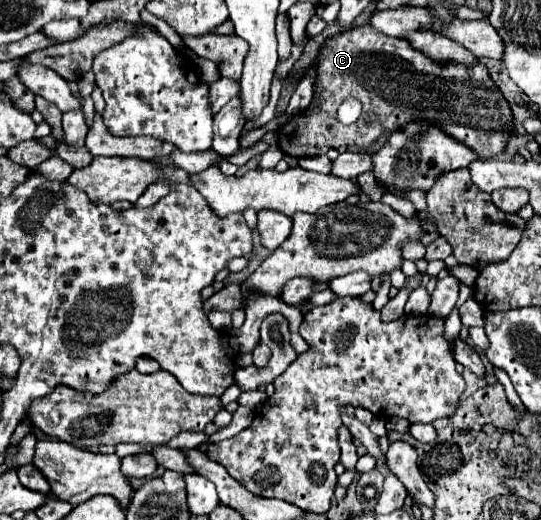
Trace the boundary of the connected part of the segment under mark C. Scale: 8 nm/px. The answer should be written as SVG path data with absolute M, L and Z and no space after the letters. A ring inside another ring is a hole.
M368 23L354 25L350 31L344 31L340 35L326 39L314 63L316 63L316 79L314 79L314 95L310 105L304 111L292 115L286 123L278 127L278 147L284 155L298 157L298 159L316 157L316 155L324 155L330 147L338 149L342 145L356 145L360 149L368 149L382 133L394 133L412 119L424 119L438 125L440 129L448 131L454 139L474 149L482 159L490 159L498 155L500 151L504 151L504 145L508 143L512 111L504 95L494 87L484 65L476 65L468 69L458 63L446 63L446 65L434 63L430 57L422 55L420 51L414 51L406 39L386 37L380 31L374 31L374 27L370 27ZM346 97L356 97L364 105L362 117L348 127L336 121L336 109Z

